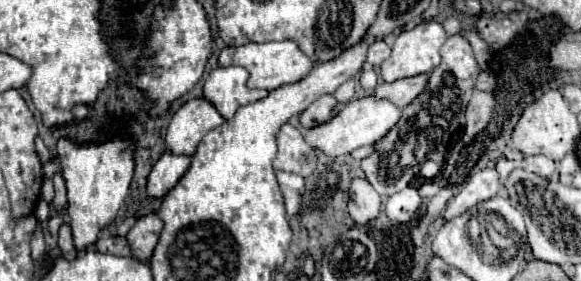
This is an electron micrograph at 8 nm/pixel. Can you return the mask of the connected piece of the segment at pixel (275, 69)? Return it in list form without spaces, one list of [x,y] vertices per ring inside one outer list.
[[[268,41],[268,43],[246,43],[240,47],[224,47],[218,55],[218,65],[220,67],[240,65],[250,73],[250,81],[246,85],[250,85],[252,89],[274,91],[280,85],[304,79],[314,63],[298,49],[294,41]]]

